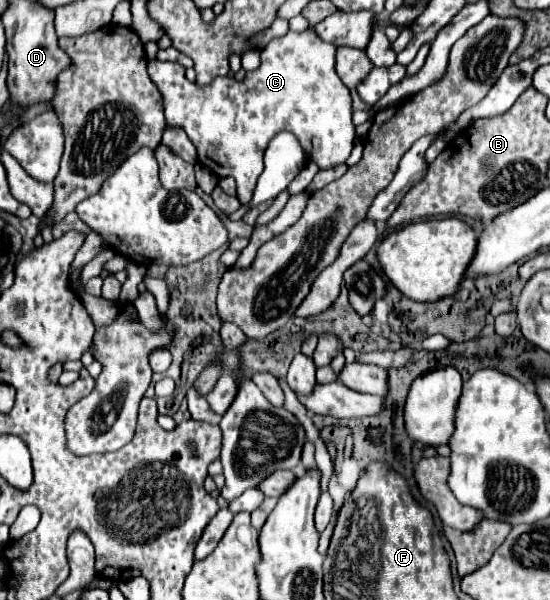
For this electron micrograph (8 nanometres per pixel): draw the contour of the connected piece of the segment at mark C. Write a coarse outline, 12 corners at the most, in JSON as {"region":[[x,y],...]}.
{"region":[[313,28],[261,50],[243,82],[199,88],[151,60],[167,126],[251,200],[271,138],[321,170],[355,142],[335,48]]}

